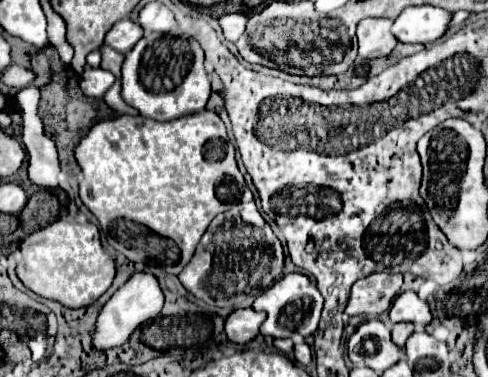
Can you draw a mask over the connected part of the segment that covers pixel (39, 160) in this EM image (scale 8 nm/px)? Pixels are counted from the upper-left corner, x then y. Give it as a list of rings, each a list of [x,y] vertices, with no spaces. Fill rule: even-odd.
[[[39,91],[37,99],[21,99],[21,117],[23,117],[22,143],[29,155],[29,179],[39,187],[55,189],[59,175],[59,159],[55,143],[45,133],[43,117],[39,113]]]

